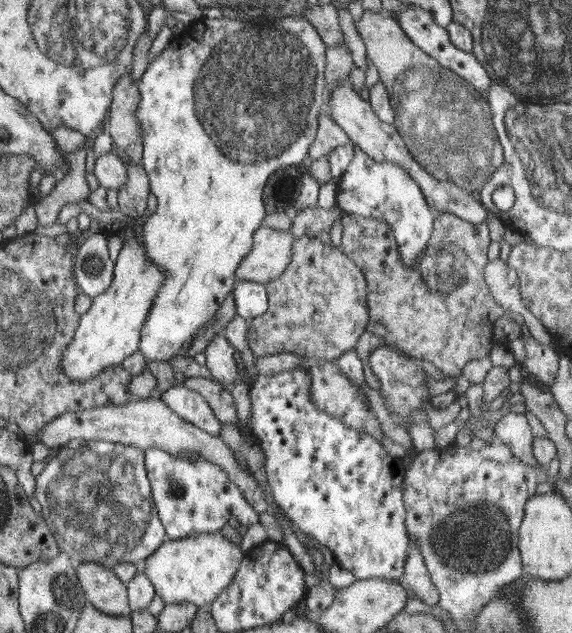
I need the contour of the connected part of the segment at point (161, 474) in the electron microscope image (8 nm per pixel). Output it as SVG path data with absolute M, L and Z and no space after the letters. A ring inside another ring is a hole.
M159 447L146 448L148 477L153 480L153 500L157 500L156 508L161 508L161 520L165 520L167 540L181 540L203 532L220 532L231 518L238 520L241 525L249 527L259 522L258 513L246 499L244 492L230 479L228 472L217 463L205 457L191 460L191 456L181 457Z

